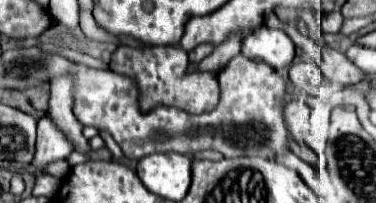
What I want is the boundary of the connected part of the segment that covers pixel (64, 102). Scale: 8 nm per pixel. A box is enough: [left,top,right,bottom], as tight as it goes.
[49,75,91,151]

